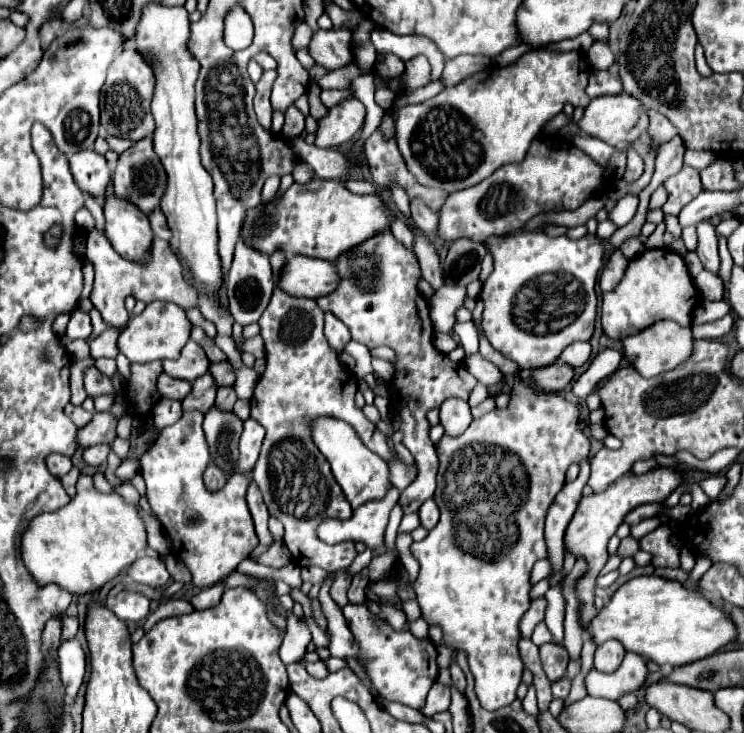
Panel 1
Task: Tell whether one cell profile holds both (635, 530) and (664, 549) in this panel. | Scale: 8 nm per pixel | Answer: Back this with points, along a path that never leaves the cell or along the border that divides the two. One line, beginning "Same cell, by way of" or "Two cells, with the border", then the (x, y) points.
Two cells, with the border (639, 541), (643, 536), (653, 532), (655, 528), (662, 525), (663, 522)

